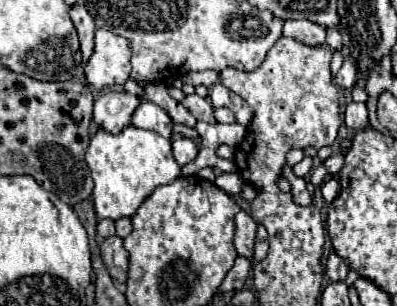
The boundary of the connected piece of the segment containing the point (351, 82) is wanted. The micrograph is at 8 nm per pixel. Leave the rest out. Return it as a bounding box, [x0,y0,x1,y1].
[335,46,357,90]

